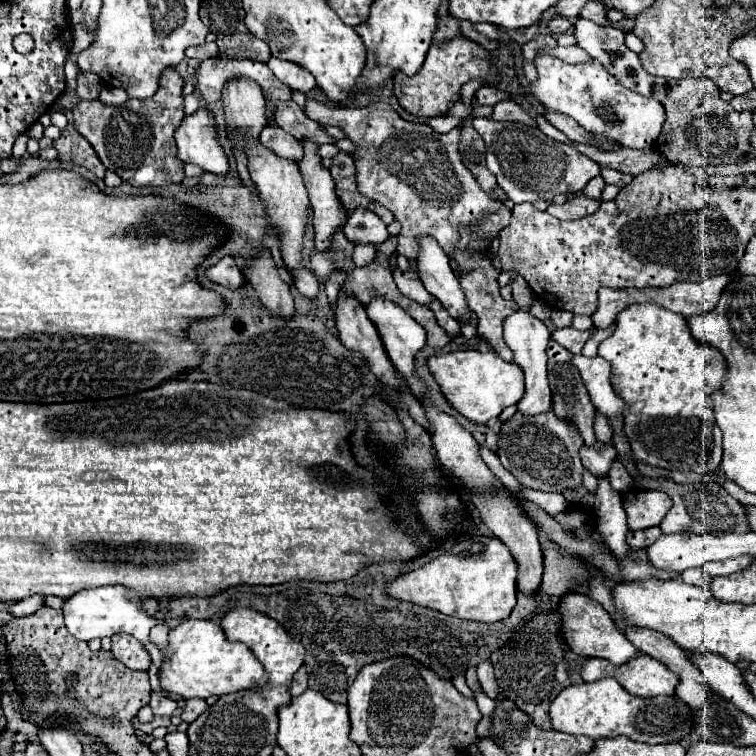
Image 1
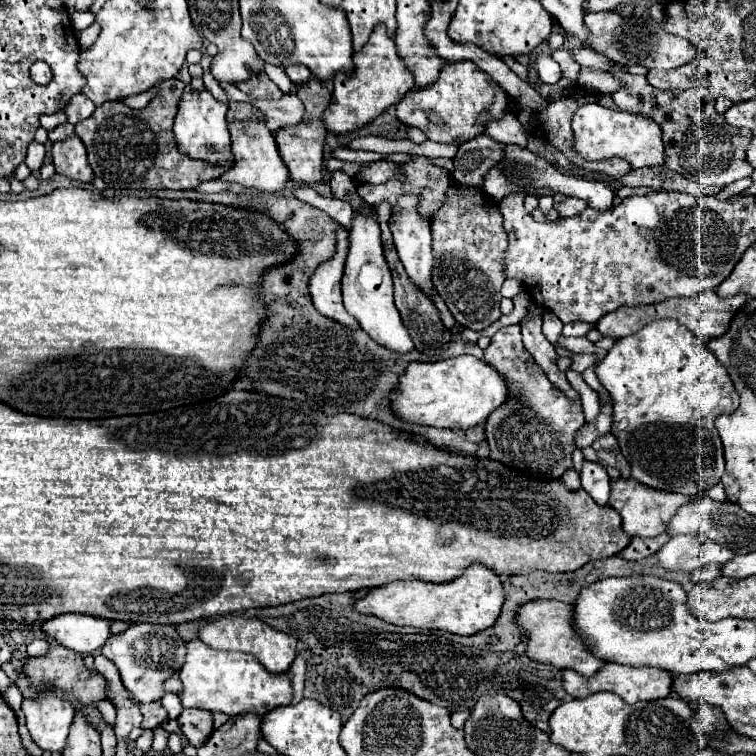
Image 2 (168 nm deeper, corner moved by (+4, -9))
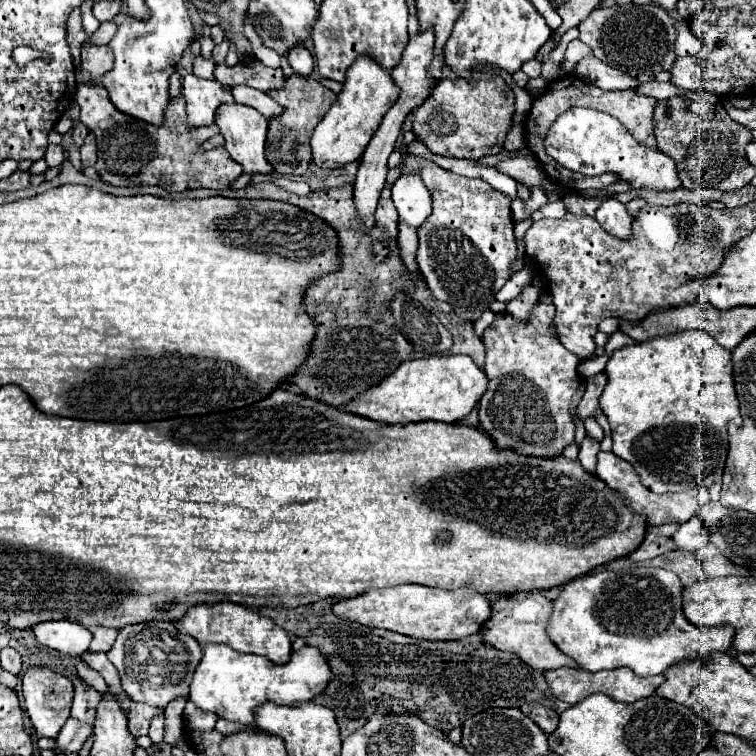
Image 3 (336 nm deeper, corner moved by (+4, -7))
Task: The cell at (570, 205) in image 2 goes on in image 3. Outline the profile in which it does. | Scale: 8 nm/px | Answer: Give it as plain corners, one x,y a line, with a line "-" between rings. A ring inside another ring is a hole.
559,200
559,202
547,202
547,204
543,204
541,208
541,214
545,216
545,218
561,218
561,216
565,216
565,204

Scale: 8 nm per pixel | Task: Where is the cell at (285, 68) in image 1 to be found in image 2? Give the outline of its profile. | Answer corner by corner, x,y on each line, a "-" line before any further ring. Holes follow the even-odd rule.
299,64
287,66
287,68
285,68
285,74
289,76
289,80
291,80
295,86
303,86
305,80
311,78
311,72
309,72
305,66
299,66

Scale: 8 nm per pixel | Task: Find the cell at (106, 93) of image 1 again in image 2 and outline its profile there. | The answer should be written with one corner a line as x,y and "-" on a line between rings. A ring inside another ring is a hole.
151,88
151,90
148,90
147,92
127,97
122,101
130,108
140,110
145,108
145,106
147,106
147,104
153,99
155,92
157,92
157,88

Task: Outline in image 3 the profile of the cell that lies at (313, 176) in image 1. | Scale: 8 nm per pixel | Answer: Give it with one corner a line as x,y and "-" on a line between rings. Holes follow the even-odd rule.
297,74
287,76
279,90
267,92
267,94
273,100
277,100
281,104
281,108
285,108
285,112
281,112
281,116
277,116
277,120
269,120
265,156
267,156
269,164
273,166
273,170
279,174
293,174
293,176
305,174
305,170
311,162
309,140
313,134
313,128
321,122
321,118
327,114
327,110
335,102
335,94
329,88
321,86
317,80
313,80
309,76
297,76

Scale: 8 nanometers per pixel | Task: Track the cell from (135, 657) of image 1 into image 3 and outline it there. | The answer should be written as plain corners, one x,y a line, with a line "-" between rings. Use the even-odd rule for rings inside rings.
143,622
121,628
107,656
121,676
125,694
133,702
167,708
167,704
175,698
189,696
191,676
201,662
201,652
199,642
187,634
181,634
173,622

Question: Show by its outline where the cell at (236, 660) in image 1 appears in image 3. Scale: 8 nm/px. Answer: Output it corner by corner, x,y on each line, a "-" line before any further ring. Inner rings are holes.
207,644
203,648
203,660
199,662
191,682
189,700
219,718
251,726
253,710
263,702
273,702
277,706
307,702
325,690
329,680
333,680
333,670
329,668
325,656
321,656
319,648
313,646
303,646
287,664
277,666
265,656
241,654
229,646

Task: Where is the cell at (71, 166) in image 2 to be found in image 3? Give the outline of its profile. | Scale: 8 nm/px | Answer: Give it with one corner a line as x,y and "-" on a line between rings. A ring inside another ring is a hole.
89,132
89,136
81,146
81,162
83,166
95,166
95,158
97,158
97,144
93,140
93,134

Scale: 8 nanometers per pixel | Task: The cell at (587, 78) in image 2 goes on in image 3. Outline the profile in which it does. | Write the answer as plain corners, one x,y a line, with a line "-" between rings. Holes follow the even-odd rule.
645,82
637,88
639,94
645,94
645,96
653,96
657,100
669,100
673,96
679,96
679,94
685,94
687,90
683,88
677,88
675,84
671,82

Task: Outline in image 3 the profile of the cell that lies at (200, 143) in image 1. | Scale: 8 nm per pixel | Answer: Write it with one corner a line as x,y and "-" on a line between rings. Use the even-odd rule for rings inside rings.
195,74
183,78
183,96
187,102
189,126
211,126
215,122
215,110
221,104
231,104
233,96
217,80
203,80

